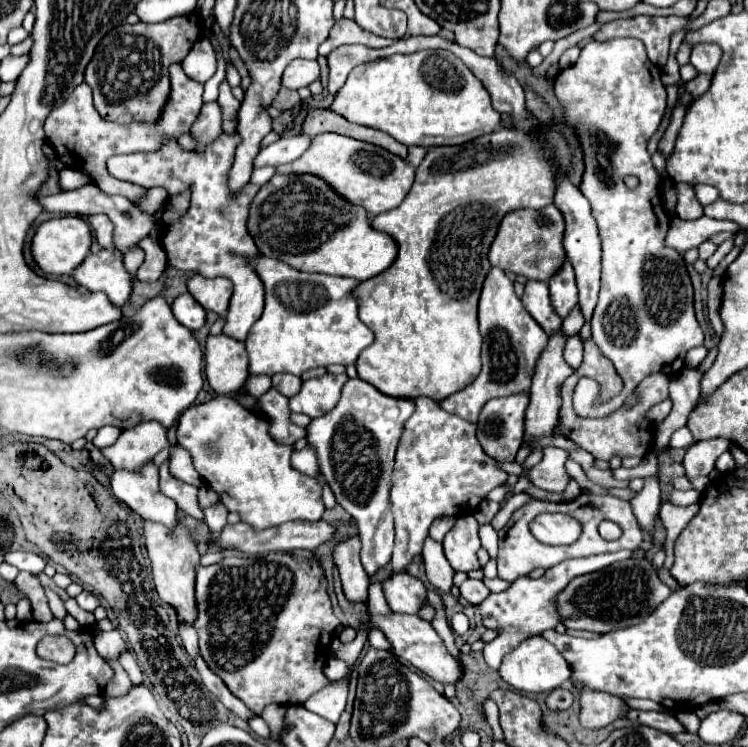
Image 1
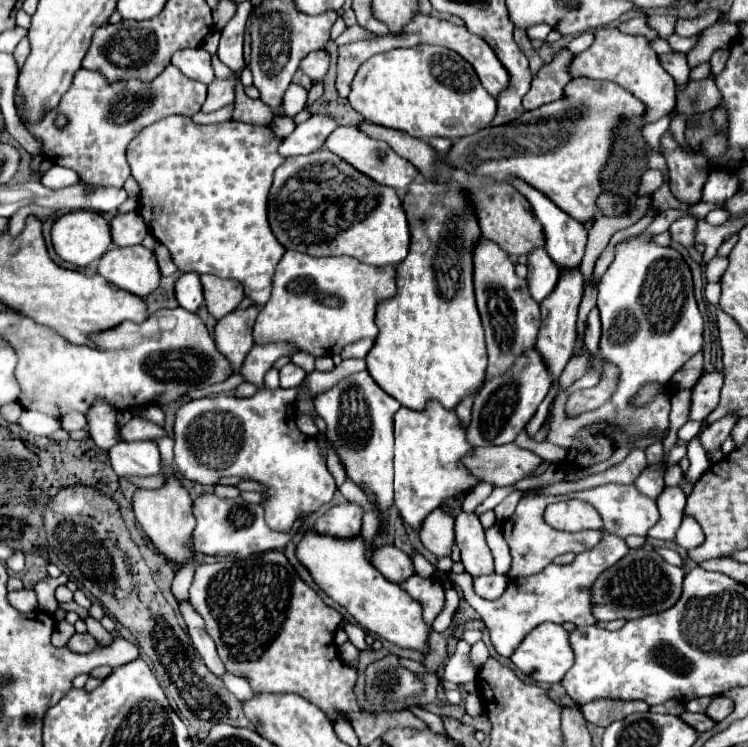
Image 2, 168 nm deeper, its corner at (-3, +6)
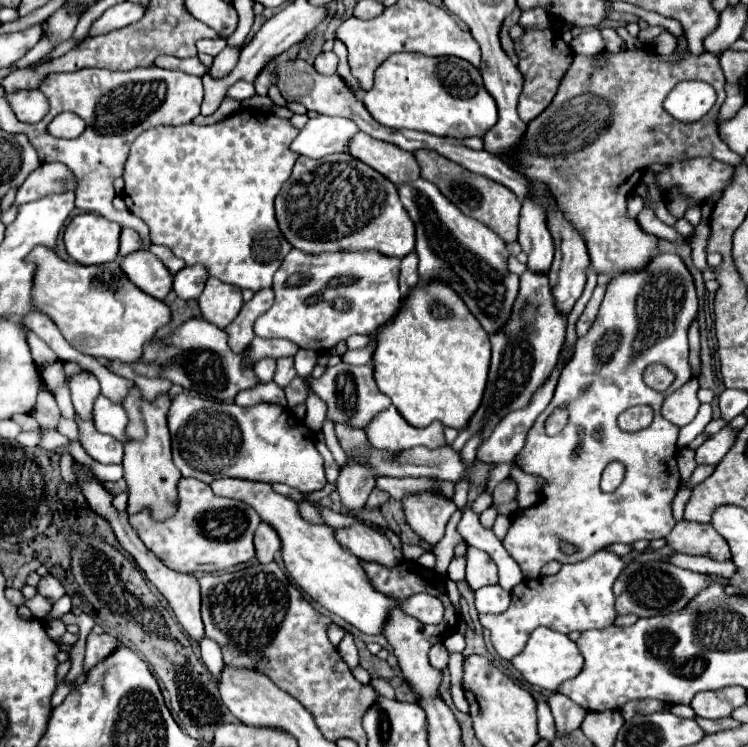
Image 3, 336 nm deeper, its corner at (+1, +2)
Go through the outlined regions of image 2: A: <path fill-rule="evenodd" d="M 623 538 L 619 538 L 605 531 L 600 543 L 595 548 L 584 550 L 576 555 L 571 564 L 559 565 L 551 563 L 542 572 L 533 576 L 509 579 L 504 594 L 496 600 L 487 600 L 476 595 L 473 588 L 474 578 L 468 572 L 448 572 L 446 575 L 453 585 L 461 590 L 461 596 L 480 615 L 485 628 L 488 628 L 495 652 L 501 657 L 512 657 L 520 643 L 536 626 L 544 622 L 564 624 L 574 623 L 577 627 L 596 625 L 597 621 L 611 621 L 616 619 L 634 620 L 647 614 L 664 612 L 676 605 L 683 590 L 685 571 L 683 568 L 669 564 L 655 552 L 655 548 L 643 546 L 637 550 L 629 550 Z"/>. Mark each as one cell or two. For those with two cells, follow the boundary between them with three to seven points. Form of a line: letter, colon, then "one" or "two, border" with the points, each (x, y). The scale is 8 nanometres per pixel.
A: two, border (630, 550), (608, 567), (592, 584), (592, 614), (597, 620)

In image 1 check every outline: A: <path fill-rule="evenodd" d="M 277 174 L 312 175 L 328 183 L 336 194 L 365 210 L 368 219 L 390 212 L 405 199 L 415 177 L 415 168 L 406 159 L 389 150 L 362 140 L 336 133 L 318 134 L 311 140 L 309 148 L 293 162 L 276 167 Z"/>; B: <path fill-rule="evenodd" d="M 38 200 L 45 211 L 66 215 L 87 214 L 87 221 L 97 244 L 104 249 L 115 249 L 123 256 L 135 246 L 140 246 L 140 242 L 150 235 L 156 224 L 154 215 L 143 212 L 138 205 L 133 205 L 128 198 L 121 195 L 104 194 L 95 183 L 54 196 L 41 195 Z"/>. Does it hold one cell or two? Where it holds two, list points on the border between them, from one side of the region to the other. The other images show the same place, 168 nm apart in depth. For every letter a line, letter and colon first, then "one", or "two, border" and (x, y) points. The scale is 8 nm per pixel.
A: one
B: two, border (89, 216), (93, 213), (104, 213), (112, 222), (111, 238), (114, 248)

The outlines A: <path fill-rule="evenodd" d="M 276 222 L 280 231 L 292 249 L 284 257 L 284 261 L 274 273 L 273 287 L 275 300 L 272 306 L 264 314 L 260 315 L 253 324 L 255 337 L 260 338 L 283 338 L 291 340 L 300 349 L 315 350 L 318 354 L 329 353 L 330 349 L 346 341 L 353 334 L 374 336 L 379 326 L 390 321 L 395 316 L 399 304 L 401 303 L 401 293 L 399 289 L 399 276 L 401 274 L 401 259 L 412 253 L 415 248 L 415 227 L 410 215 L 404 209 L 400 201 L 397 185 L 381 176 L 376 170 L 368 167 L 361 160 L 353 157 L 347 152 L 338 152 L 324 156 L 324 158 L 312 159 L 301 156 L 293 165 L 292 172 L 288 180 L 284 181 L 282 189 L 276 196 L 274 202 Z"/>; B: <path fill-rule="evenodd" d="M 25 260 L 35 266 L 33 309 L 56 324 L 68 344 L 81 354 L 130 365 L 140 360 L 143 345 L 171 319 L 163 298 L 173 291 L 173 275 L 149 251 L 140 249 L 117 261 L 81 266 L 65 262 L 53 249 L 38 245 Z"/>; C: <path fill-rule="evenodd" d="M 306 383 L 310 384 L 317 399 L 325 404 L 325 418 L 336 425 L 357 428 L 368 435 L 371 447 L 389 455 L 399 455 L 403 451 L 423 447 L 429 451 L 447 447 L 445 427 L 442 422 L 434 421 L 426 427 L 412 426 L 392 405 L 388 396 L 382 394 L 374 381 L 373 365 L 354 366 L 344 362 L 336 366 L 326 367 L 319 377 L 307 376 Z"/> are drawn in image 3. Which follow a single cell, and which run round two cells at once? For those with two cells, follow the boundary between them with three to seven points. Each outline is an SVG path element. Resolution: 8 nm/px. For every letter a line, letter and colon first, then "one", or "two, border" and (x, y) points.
A: two, border (292, 248), (294, 247), (313, 254), (335, 251), (375, 250), (383, 255), (401, 258)
B: two, border (118, 260), (120, 270), (132, 284), (140, 290), (162, 300)
C: two, border (391, 405), (385, 408), (366, 427), (366, 431)

